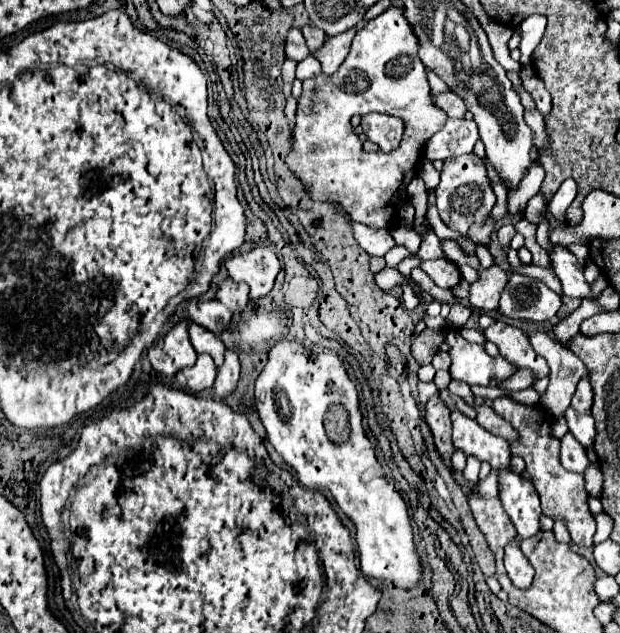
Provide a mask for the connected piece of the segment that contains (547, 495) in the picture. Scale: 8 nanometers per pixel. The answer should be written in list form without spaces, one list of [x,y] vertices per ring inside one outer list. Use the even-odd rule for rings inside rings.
[[[507,397],[495,399],[493,409],[505,419],[509,421],[515,431],[519,433],[519,439],[515,443],[511,443],[511,453],[513,455],[521,455],[527,463],[527,473],[531,475],[531,481],[539,493],[541,499],[541,509],[543,515],[547,517],[557,517],[561,515],[569,527],[571,533],[571,541],[575,545],[581,547],[591,547],[593,545],[593,533],[595,533],[595,519],[589,513],[587,507],[587,491],[585,491],[585,481],[583,475],[575,475],[571,471],[567,471],[561,461],[559,461],[559,439],[549,435],[549,427],[553,423],[553,417],[541,409],[539,405],[527,407],[521,403],[515,403]]]

